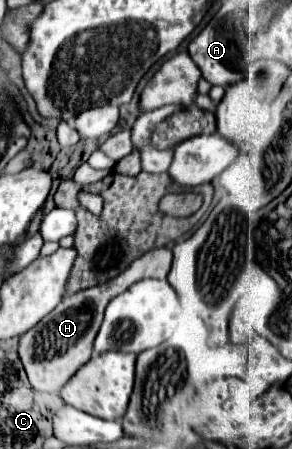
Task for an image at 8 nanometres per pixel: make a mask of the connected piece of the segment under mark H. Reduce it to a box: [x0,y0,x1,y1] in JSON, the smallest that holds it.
[19,248,173,392]

